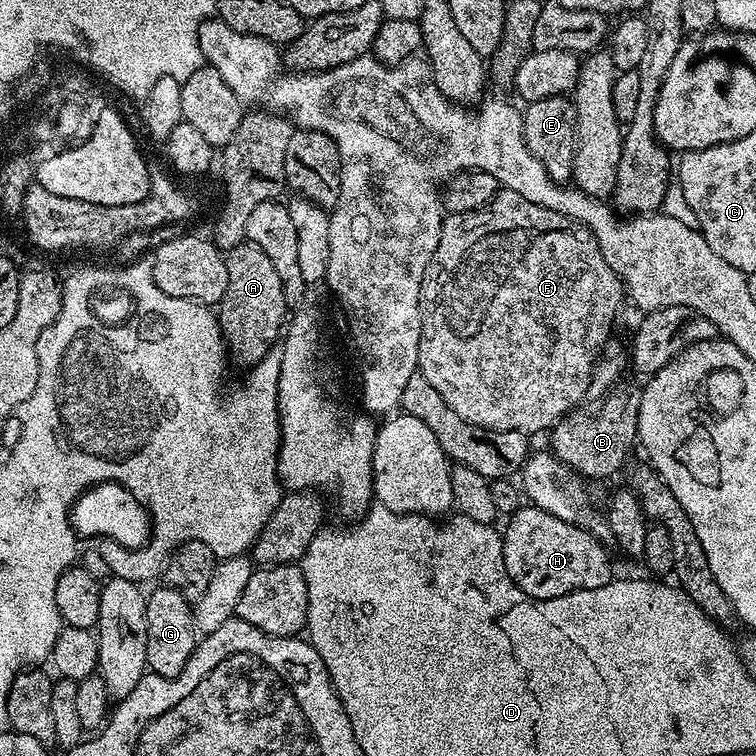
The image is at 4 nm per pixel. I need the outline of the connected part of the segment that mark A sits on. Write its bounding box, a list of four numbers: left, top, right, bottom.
[218,242,290,366]

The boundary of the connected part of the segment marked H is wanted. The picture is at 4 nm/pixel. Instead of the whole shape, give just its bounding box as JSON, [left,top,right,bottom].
[502,506,614,600]

